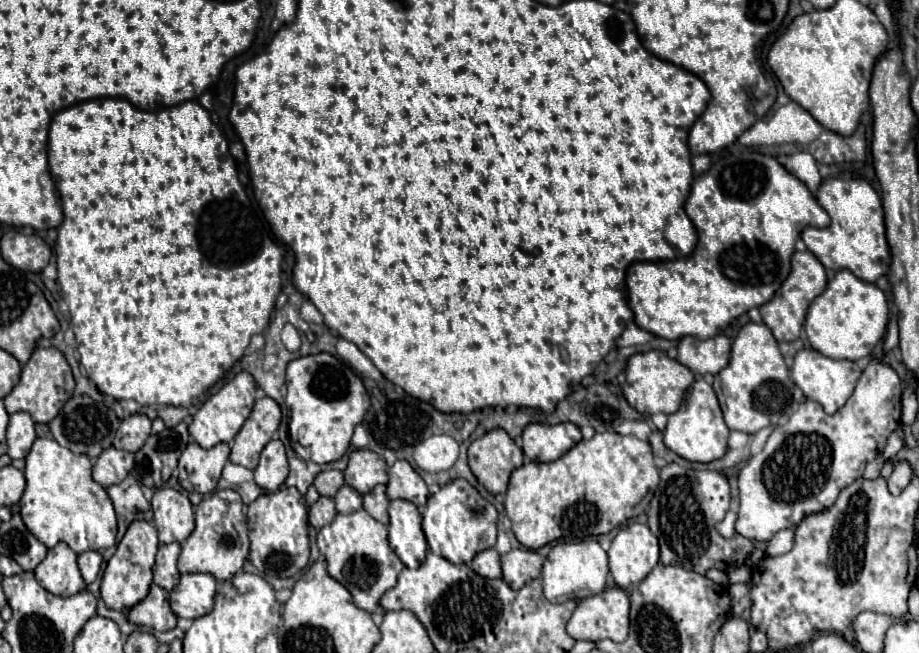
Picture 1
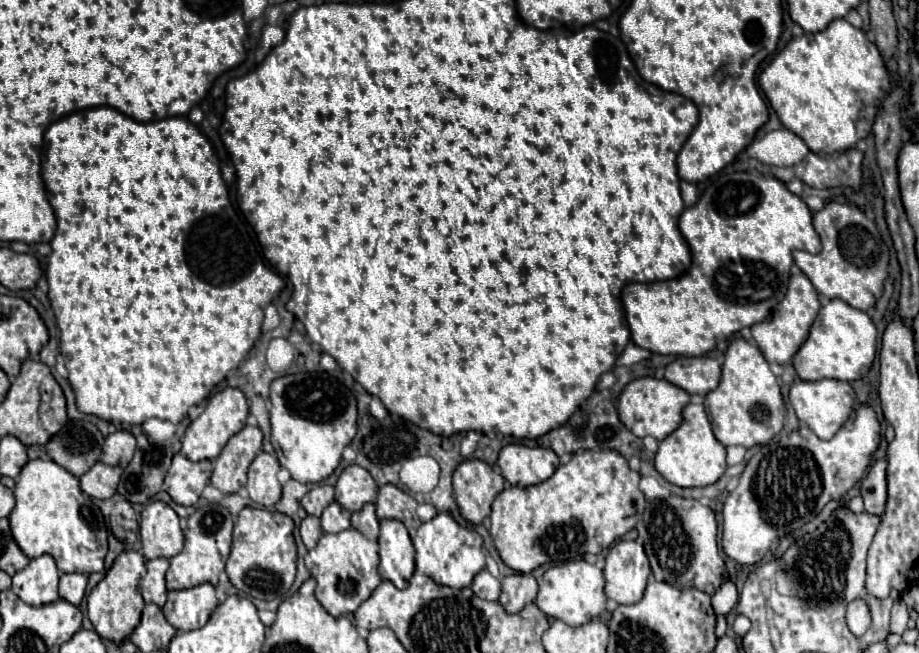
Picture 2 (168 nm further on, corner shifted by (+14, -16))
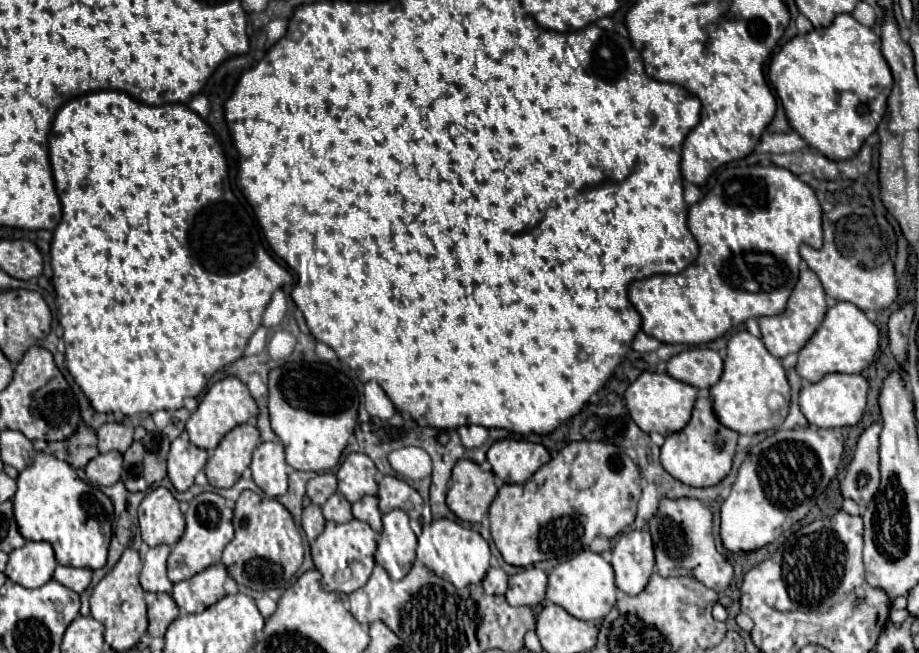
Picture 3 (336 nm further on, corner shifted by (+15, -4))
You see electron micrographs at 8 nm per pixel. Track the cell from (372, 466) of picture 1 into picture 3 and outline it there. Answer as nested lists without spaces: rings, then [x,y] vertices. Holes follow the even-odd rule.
[[[348,454],[340,464],[338,472],[338,492],[346,496],[348,502],[358,502],[362,496],[376,496],[376,466],[366,454]]]

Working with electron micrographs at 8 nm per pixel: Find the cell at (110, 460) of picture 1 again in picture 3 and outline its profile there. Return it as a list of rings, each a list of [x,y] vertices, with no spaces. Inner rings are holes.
[[[106,452],[106,454],[98,454],[96,458],[92,458],[86,468],[86,478],[92,484],[98,486],[112,486],[120,480],[120,472],[122,472],[122,454],[120,452]]]

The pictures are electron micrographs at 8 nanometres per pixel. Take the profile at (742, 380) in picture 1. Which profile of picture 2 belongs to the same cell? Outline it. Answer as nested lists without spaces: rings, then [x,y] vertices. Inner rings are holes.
[[[735,338],[729,344],[723,362],[721,384],[705,396],[705,408],[713,426],[713,434],[723,446],[741,444],[751,448],[757,444],[767,444],[775,434],[781,432],[785,420],[785,402],[777,376],[771,372],[761,350],[743,338]]]

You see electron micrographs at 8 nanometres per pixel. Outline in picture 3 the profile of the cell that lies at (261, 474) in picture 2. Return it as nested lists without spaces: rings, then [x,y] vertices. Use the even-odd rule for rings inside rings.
[[[262,442],[252,456],[252,478],[266,496],[282,496],[288,488],[288,472],[284,460],[284,446],[280,442]]]

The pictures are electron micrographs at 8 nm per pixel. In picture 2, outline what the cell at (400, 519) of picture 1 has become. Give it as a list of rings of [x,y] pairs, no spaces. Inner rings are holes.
[[[381,520],[379,534],[379,574],[383,580],[405,588],[413,576],[413,542],[405,524],[399,520]]]

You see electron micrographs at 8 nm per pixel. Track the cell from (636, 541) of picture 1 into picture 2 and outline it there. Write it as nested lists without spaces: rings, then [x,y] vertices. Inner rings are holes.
[[[619,540],[605,560],[605,594],[617,604],[637,604],[651,576],[645,550],[635,540]]]

